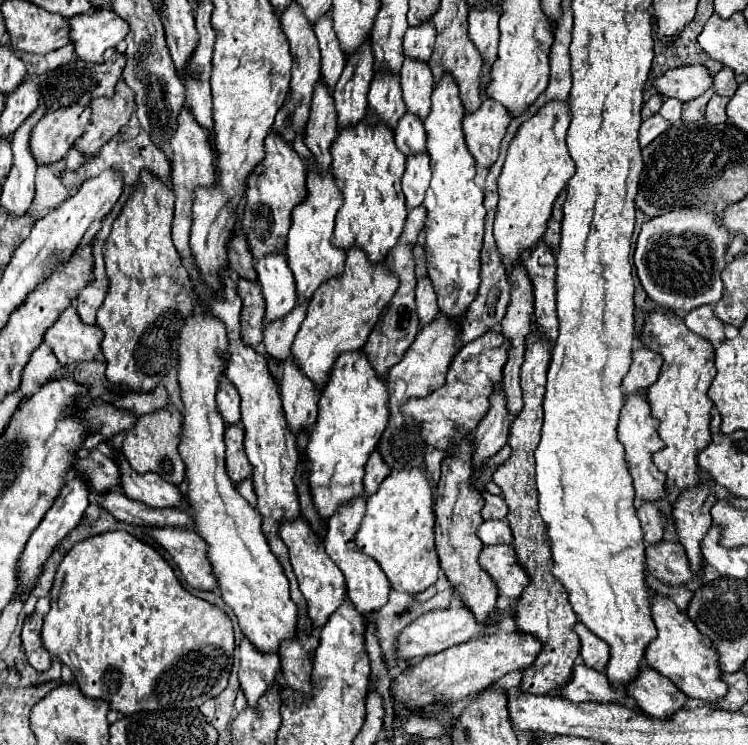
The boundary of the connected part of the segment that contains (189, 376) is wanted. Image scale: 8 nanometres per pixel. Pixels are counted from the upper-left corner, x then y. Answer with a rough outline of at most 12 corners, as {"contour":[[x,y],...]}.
{"contour":[[225,327],[181,331],[179,453],[195,531],[247,639],[257,711],[297,637],[289,581],[225,471]]}

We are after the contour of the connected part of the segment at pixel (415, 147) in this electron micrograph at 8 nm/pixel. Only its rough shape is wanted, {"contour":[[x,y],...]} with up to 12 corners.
{"contour":[[407,111],[395,127],[405,155],[425,151],[423,121]]}

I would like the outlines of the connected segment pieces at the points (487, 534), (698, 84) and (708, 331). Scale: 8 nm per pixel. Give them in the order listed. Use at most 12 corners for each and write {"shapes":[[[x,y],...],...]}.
{"shapes":[[[485,521],[479,537],[485,545],[513,543],[507,521]],[[703,65],[669,69],[655,81],[663,97],[691,101],[713,87]],[[711,305],[685,317],[693,333],[715,347],[725,339],[723,321]]]}

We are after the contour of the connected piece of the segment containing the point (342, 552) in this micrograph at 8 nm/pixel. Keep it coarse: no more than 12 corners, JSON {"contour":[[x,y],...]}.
{"contour":[[367,493],[327,521],[325,549],[343,571],[347,597],[367,615],[391,585],[355,535]]}

